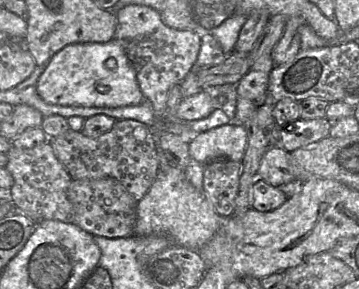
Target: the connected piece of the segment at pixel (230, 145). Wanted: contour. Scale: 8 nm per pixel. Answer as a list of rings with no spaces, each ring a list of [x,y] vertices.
[[[233,122],[195,135],[189,143],[189,155],[204,165],[218,159],[242,162],[247,142],[243,125]]]

